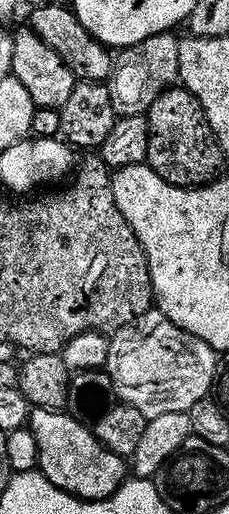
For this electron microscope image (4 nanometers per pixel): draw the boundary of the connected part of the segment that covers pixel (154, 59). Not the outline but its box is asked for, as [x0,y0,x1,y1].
[110,34,180,118]

